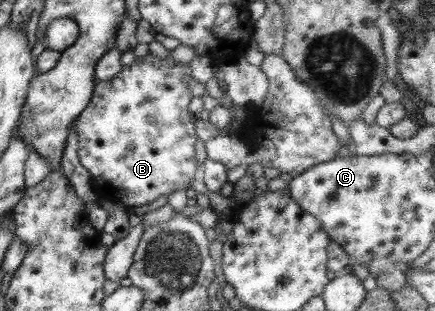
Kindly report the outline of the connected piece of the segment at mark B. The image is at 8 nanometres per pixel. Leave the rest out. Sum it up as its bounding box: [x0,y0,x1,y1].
[73,53,197,207]

